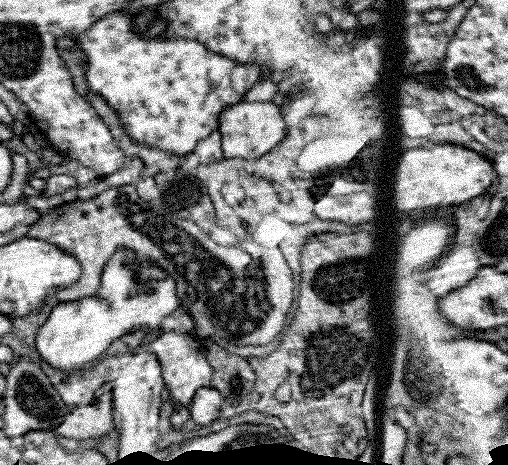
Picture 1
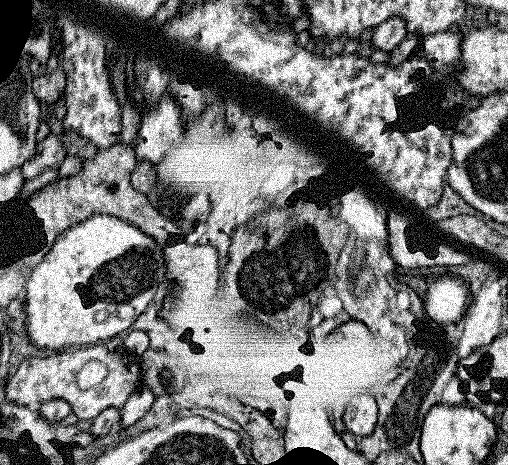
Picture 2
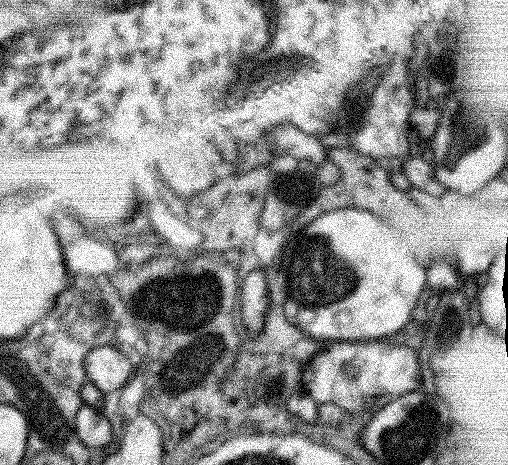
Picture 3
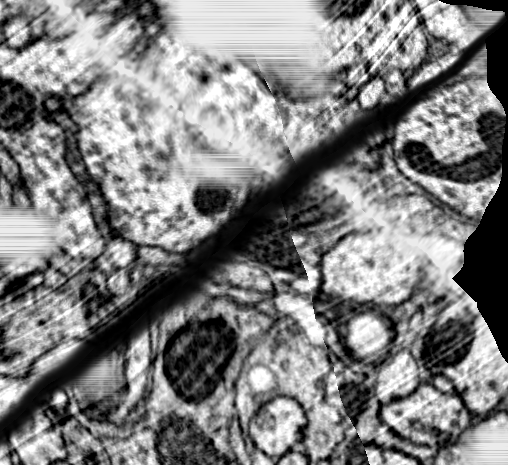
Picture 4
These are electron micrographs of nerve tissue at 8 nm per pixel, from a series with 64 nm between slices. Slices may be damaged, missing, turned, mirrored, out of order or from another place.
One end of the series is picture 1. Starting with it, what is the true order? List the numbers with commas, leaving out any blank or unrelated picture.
1, 4, 2, 3

